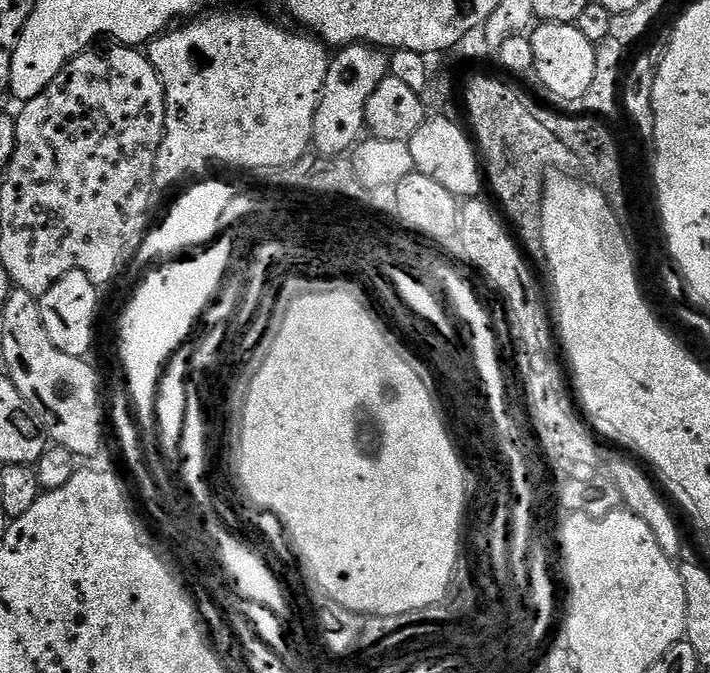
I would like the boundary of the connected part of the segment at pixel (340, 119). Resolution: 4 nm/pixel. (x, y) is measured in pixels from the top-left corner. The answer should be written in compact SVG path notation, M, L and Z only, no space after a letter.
M349 44L329 59L326 82L314 114L312 148L315 151L324 156L338 156L355 147L365 127L366 102L389 72L389 57L381 49L366 44Z

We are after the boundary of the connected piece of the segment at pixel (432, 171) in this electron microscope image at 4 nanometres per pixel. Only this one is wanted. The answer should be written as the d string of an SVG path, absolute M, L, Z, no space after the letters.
M437 116L425 119L424 125L412 135L408 145L414 158L415 171L434 178L438 186L446 186L446 190L458 198L472 198L468 196L478 195L480 184L482 188L482 164L469 133L458 125L456 120Z

